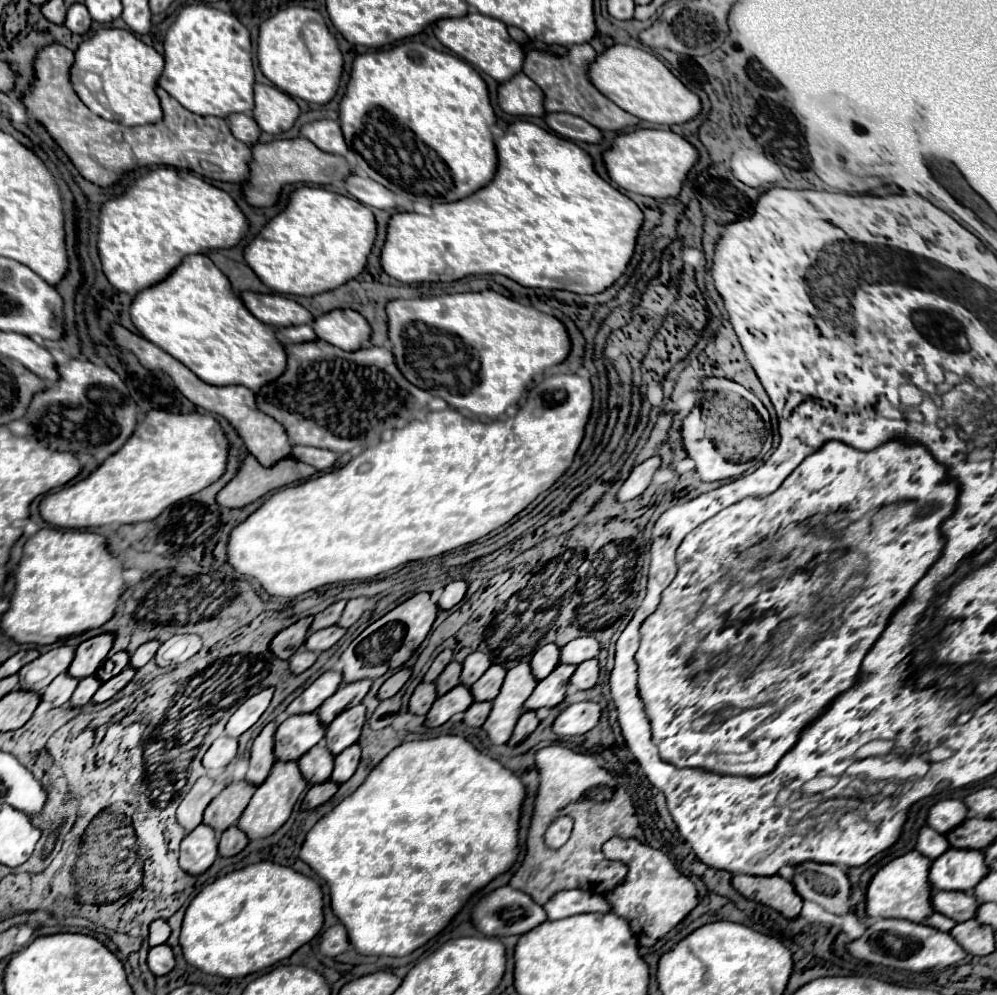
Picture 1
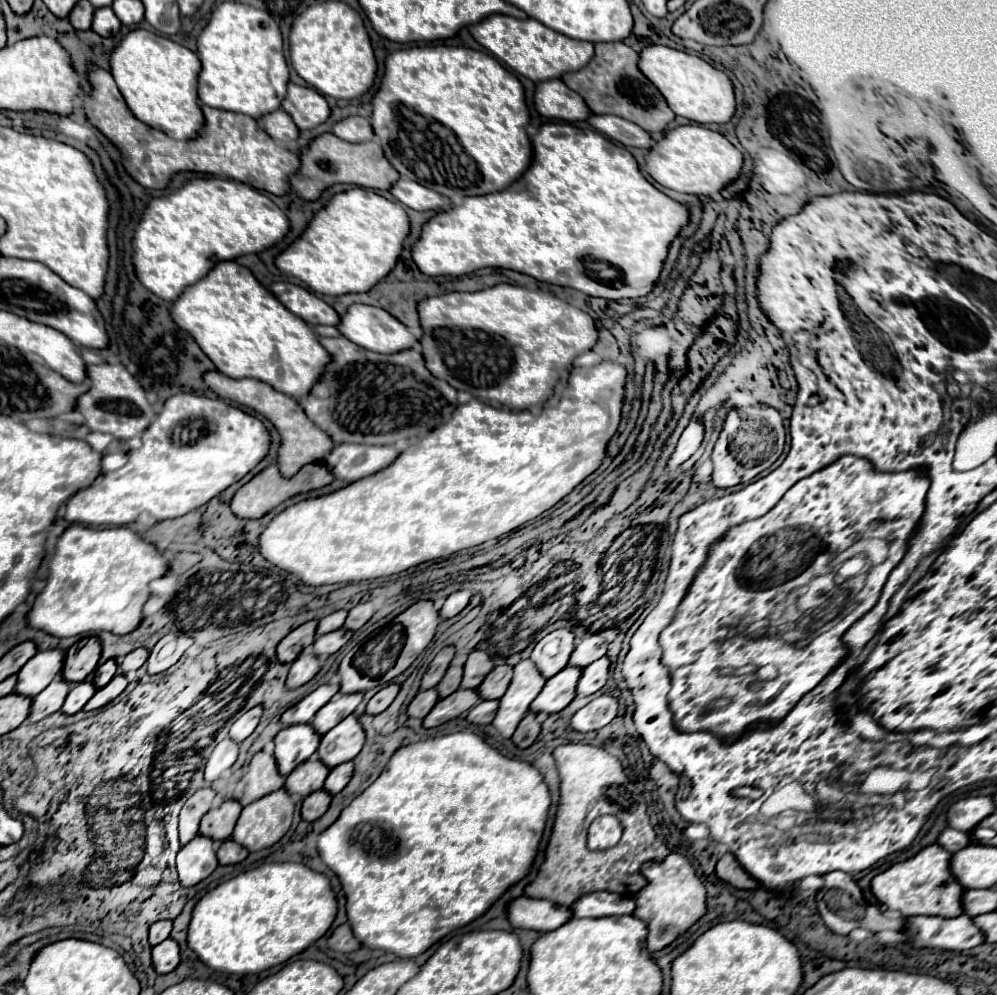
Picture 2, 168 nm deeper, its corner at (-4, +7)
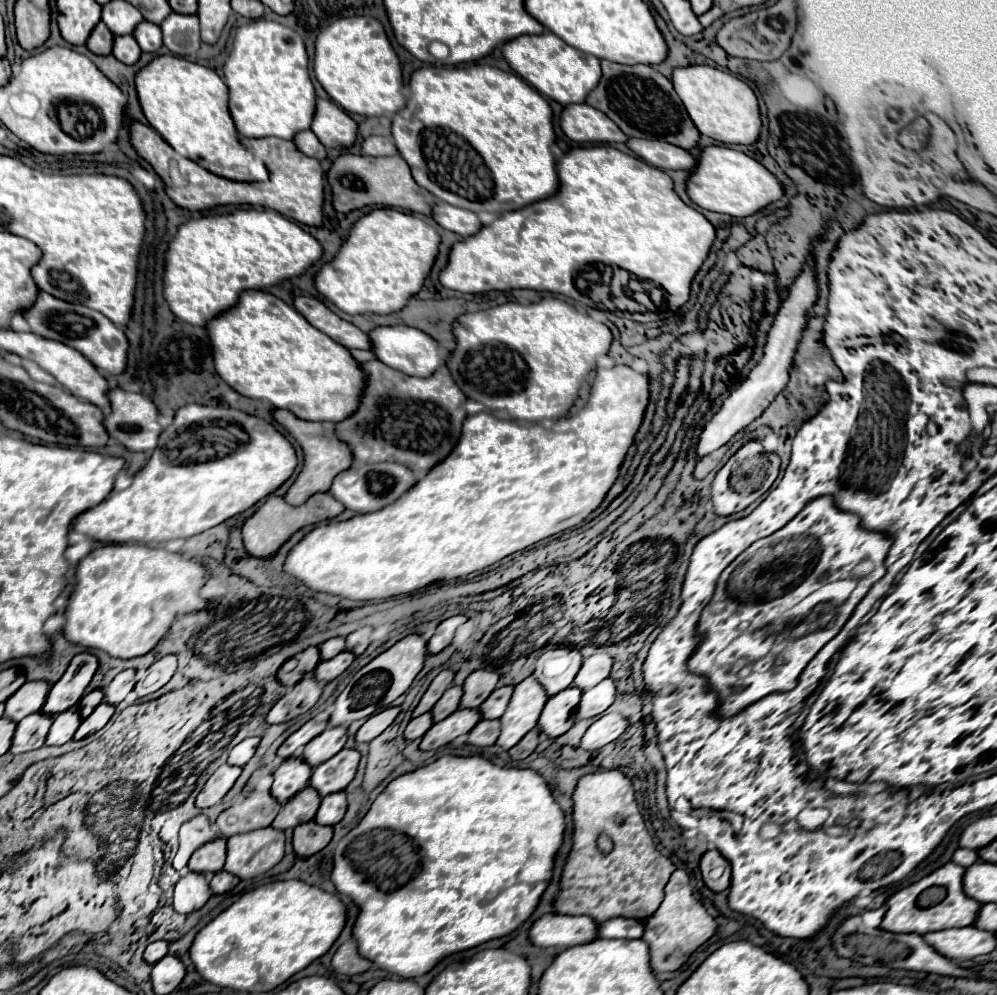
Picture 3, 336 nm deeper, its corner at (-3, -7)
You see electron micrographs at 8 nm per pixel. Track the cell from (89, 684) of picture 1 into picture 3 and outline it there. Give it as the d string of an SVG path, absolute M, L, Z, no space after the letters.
M77 706L65 710L61 716L57 716L49 728L49 734L45 738L45 746L61 746L69 742L79 728L81 718L77 716Z

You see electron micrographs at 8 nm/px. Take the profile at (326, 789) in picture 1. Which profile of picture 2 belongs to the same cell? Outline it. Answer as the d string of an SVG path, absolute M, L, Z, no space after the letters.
M324 788L322 790L316 790L312 792L310 796L304 798L304 804L302 804L302 818L304 820L318 820L330 806L330 792L326 792Z

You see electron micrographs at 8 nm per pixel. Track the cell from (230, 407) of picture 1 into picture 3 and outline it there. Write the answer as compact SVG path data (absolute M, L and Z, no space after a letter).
M275 410L273 416L277 418L279 424L283 424L293 436L295 440L301 444L303 452L305 452L305 466L301 470L301 474L297 476L297 480L293 482L293 486L289 488L289 492L285 494L287 504L291 506L301 506L305 504L311 496L321 494L321 492L329 492L331 482L337 474L345 472L351 464L353 464L353 452L349 448L349 444L345 444L343 440L339 440L335 436L333 430L327 430L325 424L321 422L309 422L309 420L301 420L295 414L287 412L287 410Z

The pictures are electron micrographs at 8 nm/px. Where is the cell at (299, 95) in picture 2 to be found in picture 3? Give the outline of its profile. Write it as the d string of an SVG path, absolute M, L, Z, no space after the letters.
M317 100L317 116L311 128L327 148L347 150L359 138L359 124L333 100Z

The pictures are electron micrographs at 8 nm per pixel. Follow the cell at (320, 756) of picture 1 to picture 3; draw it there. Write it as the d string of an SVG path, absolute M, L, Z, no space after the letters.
M307 786L281 808L281 812L271 822L271 826L275 830L289 830L299 824L305 824L305 822L313 820L315 812L319 808L319 802L321 802L319 794L311 786Z

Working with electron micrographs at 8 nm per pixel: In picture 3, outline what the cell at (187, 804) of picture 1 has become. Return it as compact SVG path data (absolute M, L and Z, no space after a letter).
M195 816L193 820L189 820L185 826L181 826L179 852L173 860L173 868L183 870L187 866L191 854L215 838L217 838L217 834L211 830L211 824L205 816Z

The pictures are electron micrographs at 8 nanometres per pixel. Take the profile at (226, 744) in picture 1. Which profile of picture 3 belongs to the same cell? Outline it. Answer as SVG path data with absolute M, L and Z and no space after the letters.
M229 764L219 766L213 776L205 782L203 790L199 792L195 806L197 808L211 808L223 800L223 796L233 788L235 780L239 778L241 768L229 768Z

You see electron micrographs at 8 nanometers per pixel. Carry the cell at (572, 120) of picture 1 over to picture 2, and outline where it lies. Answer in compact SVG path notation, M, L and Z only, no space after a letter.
M590 114L586 122L604 134L610 140L616 140L624 146L636 146L636 148L650 148L652 140L648 132L644 132L640 126L620 118L620 116L610 116L610 114Z

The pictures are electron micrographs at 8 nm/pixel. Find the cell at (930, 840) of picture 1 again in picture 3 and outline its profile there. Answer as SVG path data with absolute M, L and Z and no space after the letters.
M957 848L957 850L955 850L955 854L953 854L953 862L957 862L957 864L959 864L959 866L963 866L963 868L973 866L977 860L979 860L979 856L977 856L977 852L975 852L975 850Z

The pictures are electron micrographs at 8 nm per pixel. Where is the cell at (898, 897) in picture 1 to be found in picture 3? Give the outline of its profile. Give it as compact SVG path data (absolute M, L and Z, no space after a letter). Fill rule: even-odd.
M949 862L945 866L941 866L939 870L931 872L929 876L921 878L919 882L895 892L889 900L887 900L887 914L881 922L881 928L887 930L887 932L897 932L897 934L907 934L907 932L915 932L915 934L927 934L927 932L935 932L935 930L947 930L947 928L955 928L955 926L971 926L977 918L977 912L981 908L981 902L969 898L965 892L963 892L963 874L965 874L965 868L955 864L955 862ZM931 886L943 886L947 890L947 898L941 900L939 904L931 906L931 908L919 908L917 906L917 896L931 888Z

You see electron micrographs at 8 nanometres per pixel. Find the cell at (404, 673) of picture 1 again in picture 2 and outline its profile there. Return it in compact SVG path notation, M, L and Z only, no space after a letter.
M388 684L388 686L384 686L378 694L374 694L372 696L372 700L368 702L368 706L366 706L366 714L380 714L382 710L386 710L390 704L392 704L392 700L396 698L396 694L398 694L398 690L400 690L400 684Z

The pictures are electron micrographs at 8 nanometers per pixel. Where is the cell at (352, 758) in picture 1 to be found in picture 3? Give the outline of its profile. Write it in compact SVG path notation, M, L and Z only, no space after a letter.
M335 792L329 794L321 800L321 806L315 814L315 822L321 826L335 826L337 822L343 820L347 810L347 802L345 802L345 792Z

